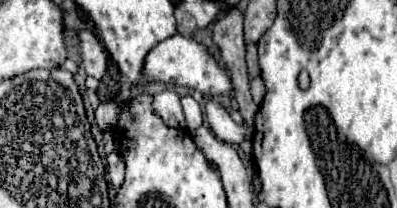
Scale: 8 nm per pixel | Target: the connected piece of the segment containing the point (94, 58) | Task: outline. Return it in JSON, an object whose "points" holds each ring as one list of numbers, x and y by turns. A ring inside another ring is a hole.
{"points":[[83,30,79,34,79,40,81,40,81,58,83,58,83,64,85,64,87,76,101,80,101,76,105,74,105,68,107,68,105,48,97,40,97,36,93,32,87,32,87,30]]}

